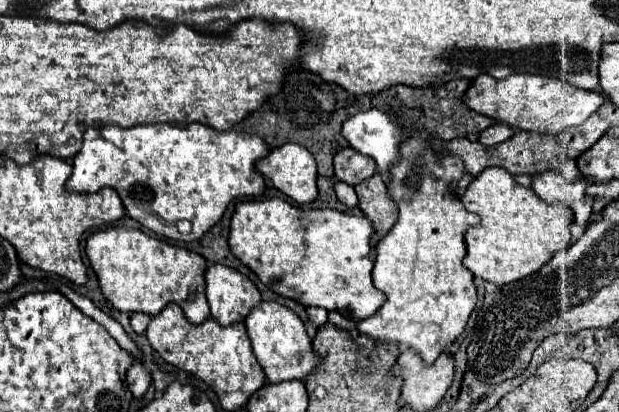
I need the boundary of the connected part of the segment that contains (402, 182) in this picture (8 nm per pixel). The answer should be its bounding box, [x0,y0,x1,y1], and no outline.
[357,107,481,363]

